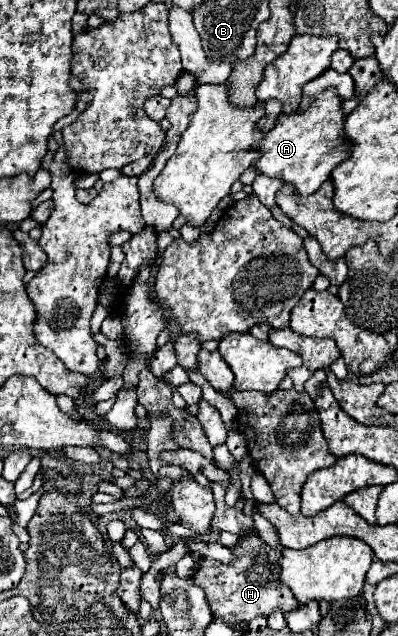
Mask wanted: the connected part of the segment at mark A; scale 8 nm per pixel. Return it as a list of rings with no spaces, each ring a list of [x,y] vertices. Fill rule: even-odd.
[[[323,91],[303,113],[281,113],[275,127],[259,143],[261,157],[255,167],[263,175],[281,177],[285,183],[295,185],[299,195],[315,193],[315,189],[331,177],[331,171],[349,159],[353,151],[345,135],[345,117],[347,113],[343,111],[343,99],[339,99],[333,91]]]

